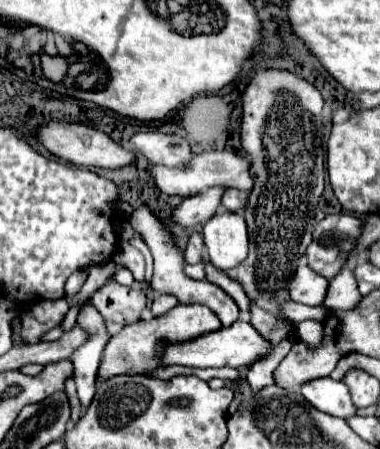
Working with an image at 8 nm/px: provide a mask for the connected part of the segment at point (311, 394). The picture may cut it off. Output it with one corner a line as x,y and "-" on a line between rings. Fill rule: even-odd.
317,378
307,382
301,388
301,394
321,412
327,412
331,416
339,418
353,418
357,416
357,408
353,406
349,388
343,382
337,382
333,378

